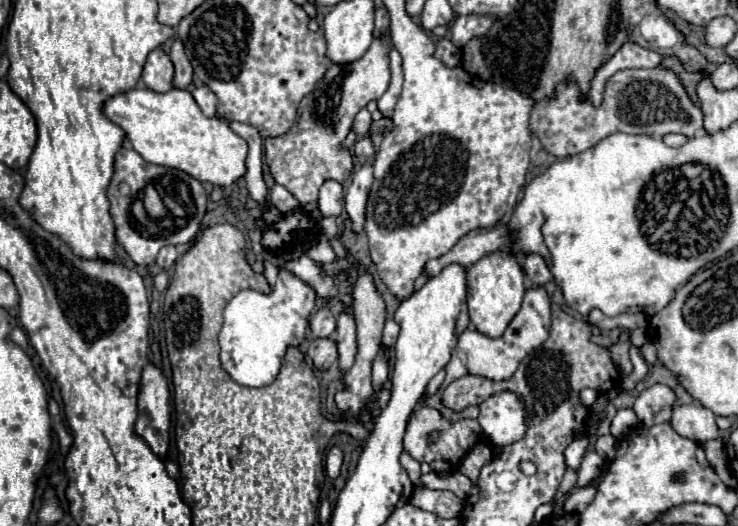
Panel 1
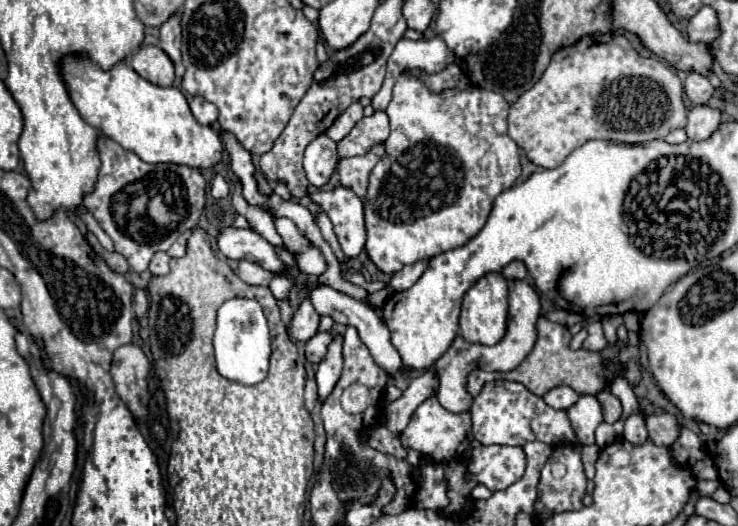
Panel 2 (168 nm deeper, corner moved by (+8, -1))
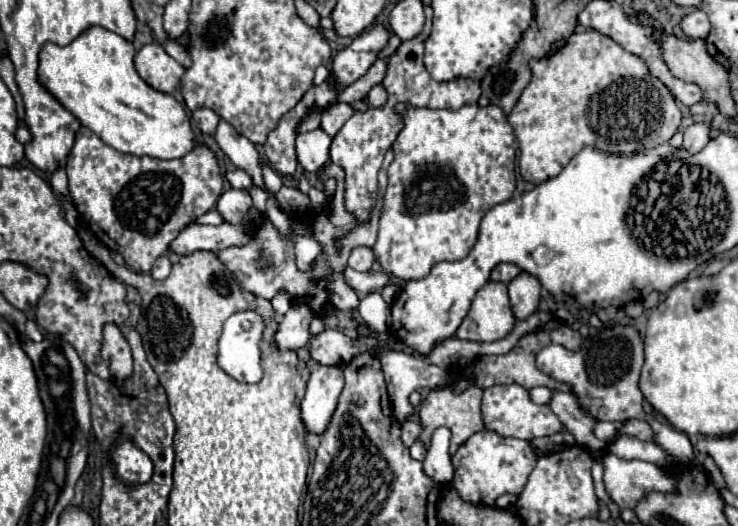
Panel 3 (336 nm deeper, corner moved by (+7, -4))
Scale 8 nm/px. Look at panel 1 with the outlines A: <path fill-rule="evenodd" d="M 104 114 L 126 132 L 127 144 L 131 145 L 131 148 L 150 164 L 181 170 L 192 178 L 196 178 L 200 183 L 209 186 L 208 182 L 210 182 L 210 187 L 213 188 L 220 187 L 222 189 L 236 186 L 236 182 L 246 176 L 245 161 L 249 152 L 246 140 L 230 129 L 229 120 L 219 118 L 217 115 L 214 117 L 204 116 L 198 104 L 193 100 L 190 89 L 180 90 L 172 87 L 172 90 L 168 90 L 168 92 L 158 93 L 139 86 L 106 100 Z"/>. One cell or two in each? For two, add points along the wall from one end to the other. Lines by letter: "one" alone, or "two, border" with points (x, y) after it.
A: one

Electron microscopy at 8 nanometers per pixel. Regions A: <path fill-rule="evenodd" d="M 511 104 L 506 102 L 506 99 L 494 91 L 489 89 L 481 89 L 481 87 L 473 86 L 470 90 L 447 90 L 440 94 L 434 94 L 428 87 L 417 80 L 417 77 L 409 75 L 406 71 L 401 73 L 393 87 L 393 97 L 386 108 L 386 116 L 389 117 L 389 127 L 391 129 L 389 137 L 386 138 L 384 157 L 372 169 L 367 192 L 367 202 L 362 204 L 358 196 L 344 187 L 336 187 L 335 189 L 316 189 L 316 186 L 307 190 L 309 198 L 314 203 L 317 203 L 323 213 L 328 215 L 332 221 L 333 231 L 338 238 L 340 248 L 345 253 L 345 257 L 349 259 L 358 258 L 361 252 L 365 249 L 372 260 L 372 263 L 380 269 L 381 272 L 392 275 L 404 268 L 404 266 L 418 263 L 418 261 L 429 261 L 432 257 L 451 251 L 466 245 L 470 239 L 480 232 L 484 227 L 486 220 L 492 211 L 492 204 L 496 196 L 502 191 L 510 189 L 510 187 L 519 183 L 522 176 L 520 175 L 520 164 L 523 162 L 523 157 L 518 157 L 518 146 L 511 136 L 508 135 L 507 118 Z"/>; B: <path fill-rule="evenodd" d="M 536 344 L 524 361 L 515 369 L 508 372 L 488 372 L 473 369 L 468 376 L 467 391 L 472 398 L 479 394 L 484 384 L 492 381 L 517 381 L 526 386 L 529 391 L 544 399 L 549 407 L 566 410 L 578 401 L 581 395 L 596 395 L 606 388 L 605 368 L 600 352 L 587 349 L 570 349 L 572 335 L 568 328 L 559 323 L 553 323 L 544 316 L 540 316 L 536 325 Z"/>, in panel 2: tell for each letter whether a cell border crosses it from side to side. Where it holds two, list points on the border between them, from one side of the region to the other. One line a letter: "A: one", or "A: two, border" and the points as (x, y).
A: two, border (363, 204), (362, 210), (366, 232), (365, 248)
B: two, border (541, 396), (550, 388), (560, 385), (570, 387), (578, 396)

